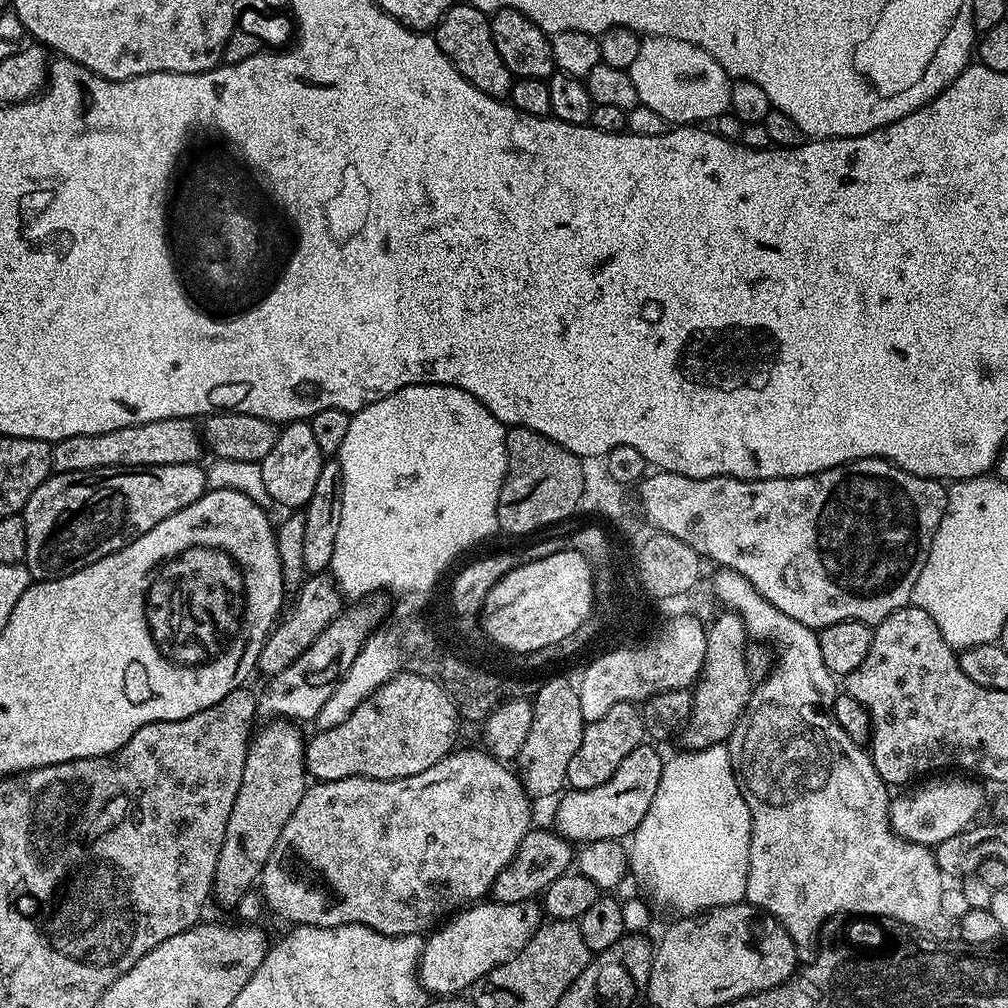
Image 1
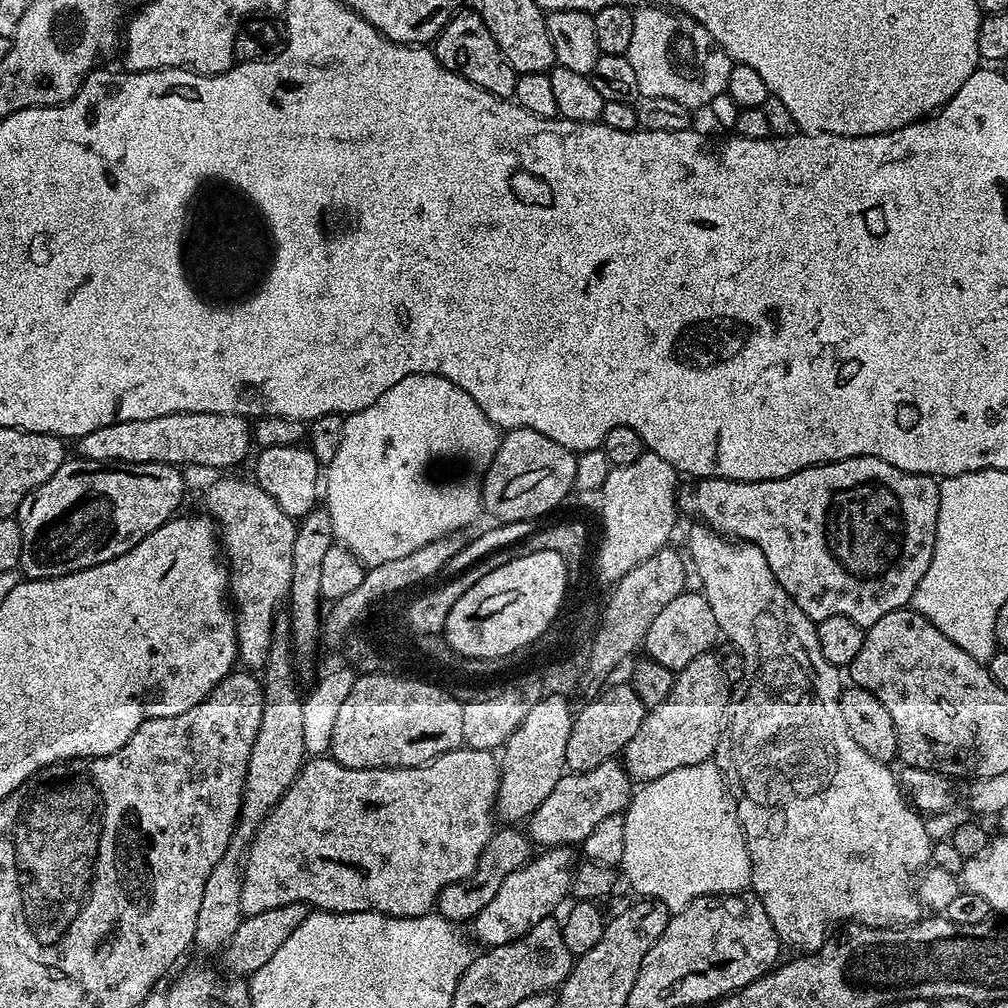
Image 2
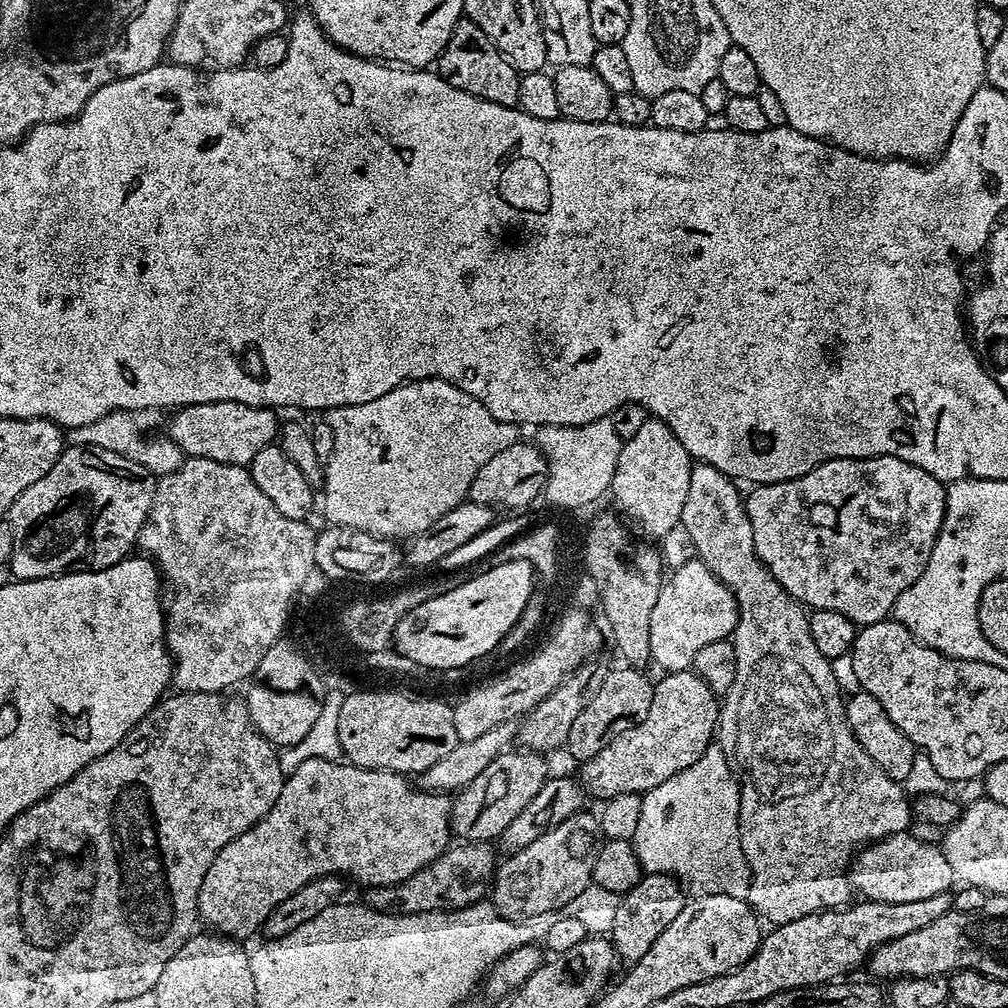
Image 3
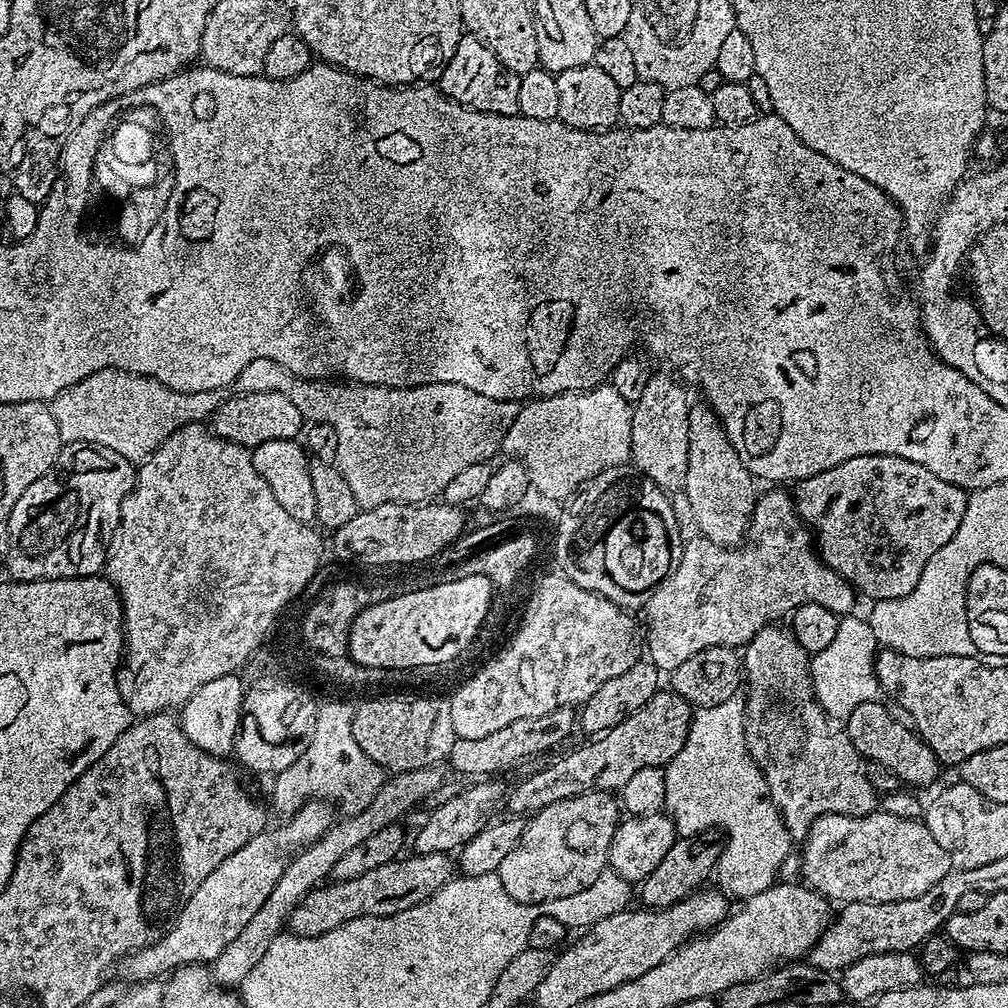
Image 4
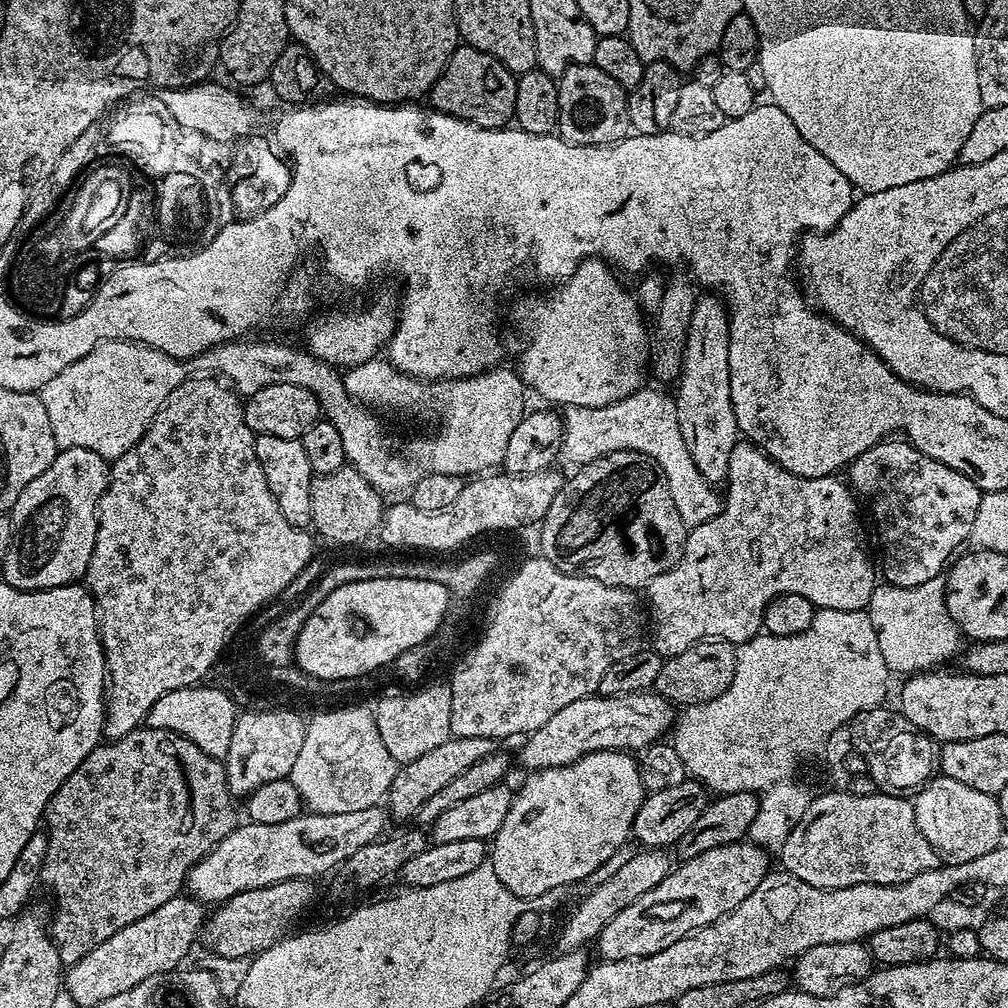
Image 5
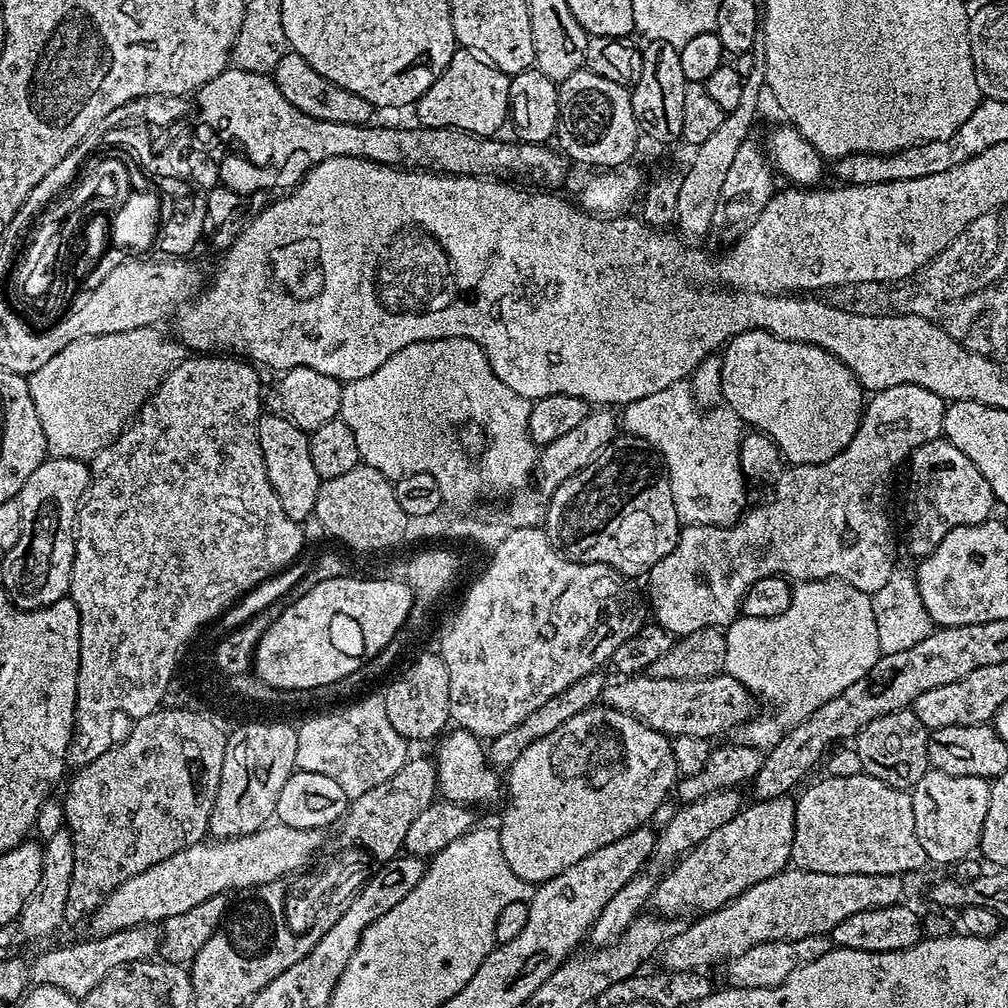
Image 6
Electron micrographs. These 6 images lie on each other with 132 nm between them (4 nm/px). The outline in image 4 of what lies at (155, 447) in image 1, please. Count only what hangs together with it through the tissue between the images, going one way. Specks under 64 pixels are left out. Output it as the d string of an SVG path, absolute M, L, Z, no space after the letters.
M273 390L246 392L236 396L229 395L210 417L211 431L231 444L240 444L251 450L262 446L262 442L295 440L305 431L306 419L304 420L299 406L292 401L293 397L289 393Z

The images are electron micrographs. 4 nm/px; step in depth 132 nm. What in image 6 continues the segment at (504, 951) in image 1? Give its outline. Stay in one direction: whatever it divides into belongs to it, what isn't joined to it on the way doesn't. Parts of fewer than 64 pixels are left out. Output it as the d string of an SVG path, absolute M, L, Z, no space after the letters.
M609 706L588 707L580 713L574 714L569 721L563 722L550 734L531 742L530 746L526 746L526 750L520 754L518 760L507 769L506 800L508 796L508 805L504 808L504 817L498 821L502 854L506 854L506 862L510 862L510 870L514 870L514 874L518 874L518 878L528 880L533 886L542 884L544 881L562 874L562 870L574 866L574 862L582 862L582 858L586 858L586 854L594 854L594 850L598 850L602 846L610 846L610 842L618 842L618 838L630 834L635 828L645 827L649 823L648 819L663 806L664 799L670 796L677 783L678 773L672 753L672 740L667 735L650 727L639 717L633 716L631 712L620 711Z

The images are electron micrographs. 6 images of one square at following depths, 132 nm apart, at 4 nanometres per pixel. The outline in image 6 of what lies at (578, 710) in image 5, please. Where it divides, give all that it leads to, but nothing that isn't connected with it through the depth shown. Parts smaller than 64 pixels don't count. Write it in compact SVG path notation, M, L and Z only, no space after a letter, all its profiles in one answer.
M720 673L714 676L704 676L702 679L658 679L647 674L633 676L618 680L618 683L609 683L603 692L602 700L605 705L620 711L631 712L650 727L663 732L667 736L688 736L713 739L722 732L726 732L737 726L741 727L753 717L754 702L753 693L738 682L728 673Z

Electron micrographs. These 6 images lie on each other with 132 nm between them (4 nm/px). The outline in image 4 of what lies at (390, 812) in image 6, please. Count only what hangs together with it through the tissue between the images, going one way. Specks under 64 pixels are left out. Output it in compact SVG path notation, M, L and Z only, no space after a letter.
M559 708L538 718L518 718L502 726L502 730L494 730L494 734L486 734L483 738L457 739L452 748L450 764L464 776L488 776L491 772L502 772L538 752L554 747L571 732L572 724L574 728L572 708Z

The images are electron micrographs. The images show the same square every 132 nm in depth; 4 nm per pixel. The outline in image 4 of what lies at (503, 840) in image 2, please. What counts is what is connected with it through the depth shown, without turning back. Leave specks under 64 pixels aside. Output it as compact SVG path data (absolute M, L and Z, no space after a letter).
M439 852L438 854L422 854L421 856L408 854L403 858L386 862L382 866L374 866L374 870L370 870L366 874L358 874L358 878L325 882L307 893L306 902L301 902L296 907L294 913L294 924L296 920L296 928L294 928L295 935L321 936L351 920L366 918L367 916L393 916L402 910L410 910L414 906L418 906L426 898L434 895L447 880L453 879L453 876L453 857Z

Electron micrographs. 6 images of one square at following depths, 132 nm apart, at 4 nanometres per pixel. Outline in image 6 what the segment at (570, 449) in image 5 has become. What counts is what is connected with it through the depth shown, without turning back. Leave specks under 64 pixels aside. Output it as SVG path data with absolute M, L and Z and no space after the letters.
M679 380L674 386L666 386L666 390L658 390L658 394L650 394L650 398L636 399L625 405L623 412L623 429L629 435L644 439L664 459L668 481L676 494L676 509L685 525L709 524L727 528L740 519L749 503L748 492L744 489L746 477L740 468L740 443L746 435L746 425L735 410L727 406L712 406L705 410L693 394L691 383Z

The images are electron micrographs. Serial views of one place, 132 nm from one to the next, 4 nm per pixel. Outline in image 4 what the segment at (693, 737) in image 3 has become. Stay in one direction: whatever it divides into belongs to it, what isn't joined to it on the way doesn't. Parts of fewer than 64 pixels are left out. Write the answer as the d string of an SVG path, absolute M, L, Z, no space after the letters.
M658 690L654 694L654 698L650 698L650 702L646 702L646 706L642 706L634 714L630 714L630 718L626 718L621 724L614 726L599 738L593 739L596 740L593 744L588 744L585 748L576 748L573 752L566 753L561 760L546 765L541 772L526 777L508 796L508 808L512 811L509 813L535 814L554 802L562 802L571 796L580 796L583 792L591 792L595 788L623 790L626 782L630 782L630 778L634 778L634 774L638 774L638 770L667 766L676 757L678 750L682 750L682 746L686 742L686 734L692 721L693 711L693 705L687 704L677 692Z

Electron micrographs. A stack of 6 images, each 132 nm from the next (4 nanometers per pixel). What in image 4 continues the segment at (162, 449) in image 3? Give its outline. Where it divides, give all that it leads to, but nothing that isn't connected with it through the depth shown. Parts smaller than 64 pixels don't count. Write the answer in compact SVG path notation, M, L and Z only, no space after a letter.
M110 367L60 392L50 407L64 444L90 442L106 446L106 450L114 450L127 460L143 462L183 424L207 421L225 399L223 388L209 392L176 392L150 376Z

